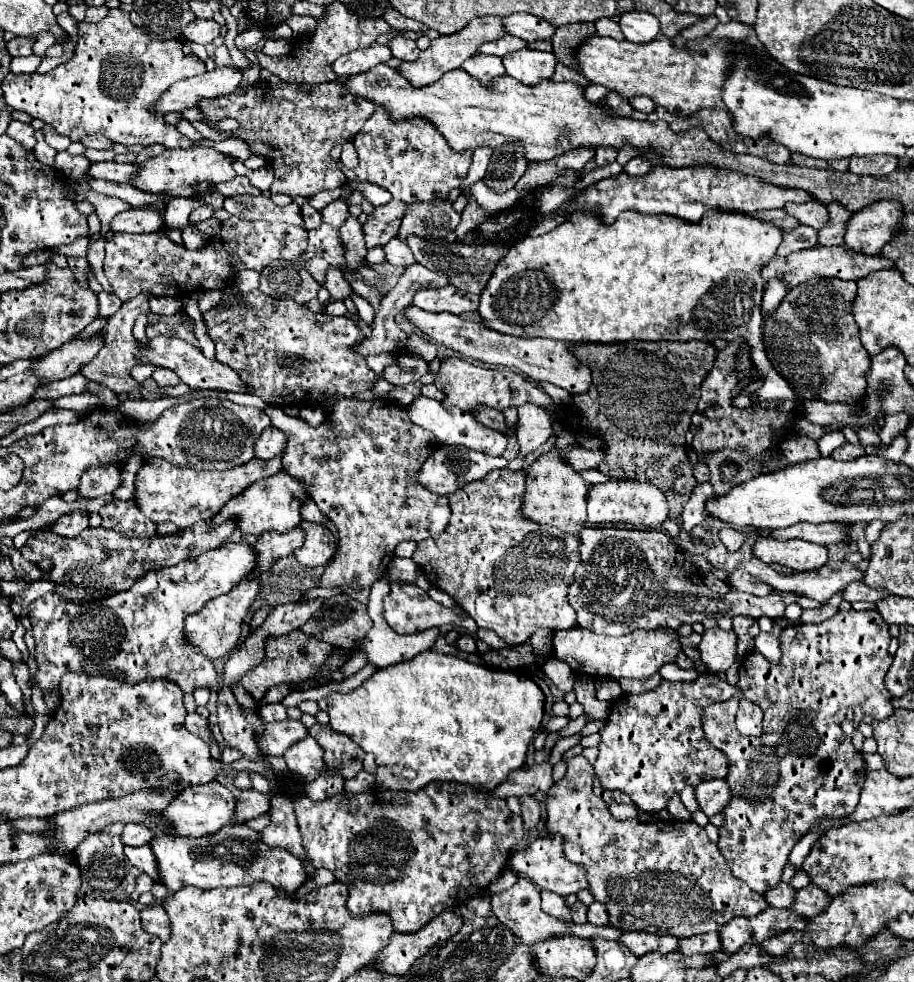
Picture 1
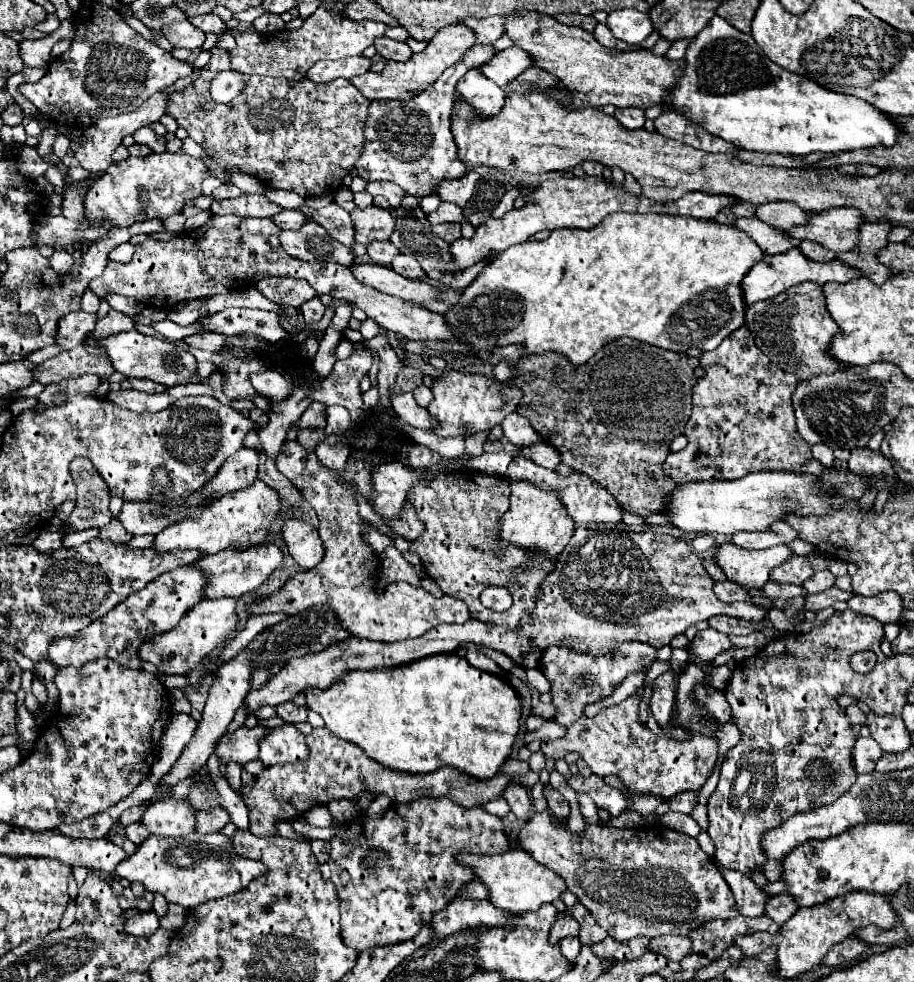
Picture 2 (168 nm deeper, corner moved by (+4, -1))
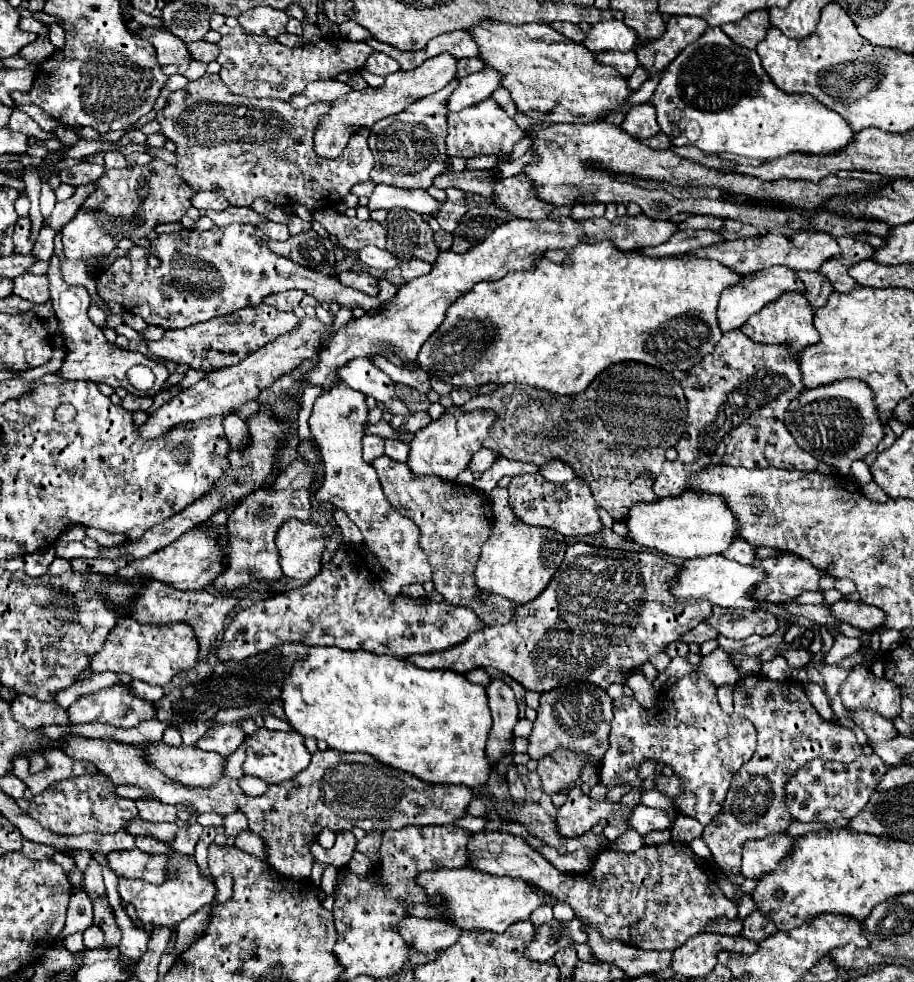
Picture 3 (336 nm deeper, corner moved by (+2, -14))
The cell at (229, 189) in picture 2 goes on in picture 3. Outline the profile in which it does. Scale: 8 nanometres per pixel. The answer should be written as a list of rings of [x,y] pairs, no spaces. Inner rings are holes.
[[[198,192],[194,198],[192,198],[192,204],[200,210],[224,210],[228,208],[228,202],[224,202],[224,196],[218,196],[214,192]]]

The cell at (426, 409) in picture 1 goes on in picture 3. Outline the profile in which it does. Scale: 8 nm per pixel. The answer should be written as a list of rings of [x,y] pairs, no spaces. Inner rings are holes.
[[[354,360],[358,366],[358,374],[356,380],[352,384],[354,390],[364,392],[366,396],[374,396],[380,404],[384,404],[384,408],[392,414],[392,416],[408,416],[410,410],[402,404],[402,400],[396,396],[394,392],[394,382],[380,372],[380,368],[376,368],[370,360]]]

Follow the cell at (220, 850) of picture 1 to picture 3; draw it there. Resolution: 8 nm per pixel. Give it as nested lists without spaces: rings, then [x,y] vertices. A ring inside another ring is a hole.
[[[170,852],[168,860],[172,860],[172,864],[168,864],[168,868],[172,868],[172,876],[168,876],[168,880],[164,880],[162,884],[148,884],[144,880],[132,880],[132,878],[118,880],[120,898],[134,904],[136,914],[144,924],[174,928],[178,922],[186,920],[190,914],[198,912],[200,908],[204,908],[216,900],[218,888],[214,884],[214,878],[202,874],[194,856]]]

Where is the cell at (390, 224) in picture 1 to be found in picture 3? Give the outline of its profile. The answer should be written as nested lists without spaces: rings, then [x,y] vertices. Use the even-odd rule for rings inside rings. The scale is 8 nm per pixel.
[[[332,208],[316,210],[314,220],[318,220],[328,234],[334,234],[342,246],[348,250],[360,250],[368,244],[374,244],[378,248],[386,246],[386,228],[380,222],[374,220],[358,220],[348,216],[338,216],[332,212]]]

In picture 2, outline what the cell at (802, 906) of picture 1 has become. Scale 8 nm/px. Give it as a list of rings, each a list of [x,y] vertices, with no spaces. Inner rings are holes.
[[[786,893],[772,895],[764,907],[766,917],[770,917],[776,925],[782,925],[786,919],[790,919],[794,915],[794,911],[798,911],[798,905]]]

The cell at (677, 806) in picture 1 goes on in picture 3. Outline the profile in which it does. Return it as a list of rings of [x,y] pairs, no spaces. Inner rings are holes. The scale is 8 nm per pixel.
[[[572,788],[566,802],[556,810],[558,828],[564,836],[580,836],[594,824],[600,824],[604,826],[604,836],[608,842],[614,842],[622,832],[628,830],[628,810],[632,808],[606,798],[592,800],[588,794],[582,794],[580,788]]]

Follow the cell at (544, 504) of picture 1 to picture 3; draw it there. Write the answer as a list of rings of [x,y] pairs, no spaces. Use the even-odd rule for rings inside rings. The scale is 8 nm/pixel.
[[[494,488],[490,492],[490,500],[494,510],[494,530],[488,542],[482,546],[476,566],[476,584],[482,592],[500,594],[516,604],[526,604],[548,586],[556,568],[562,564],[568,548],[566,538],[548,528],[536,528],[516,520],[504,488]]]

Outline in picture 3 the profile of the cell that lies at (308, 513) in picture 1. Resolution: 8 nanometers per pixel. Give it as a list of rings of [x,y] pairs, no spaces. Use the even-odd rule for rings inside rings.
[[[226,416],[224,430],[228,434],[232,448],[242,448],[244,444],[248,444],[248,424],[238,416]]]

